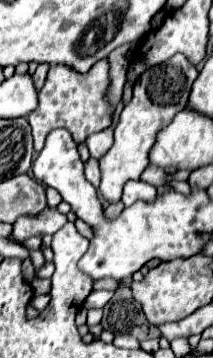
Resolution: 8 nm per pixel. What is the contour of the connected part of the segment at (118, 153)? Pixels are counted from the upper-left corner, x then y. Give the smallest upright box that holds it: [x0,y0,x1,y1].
[99,56,197,202]

